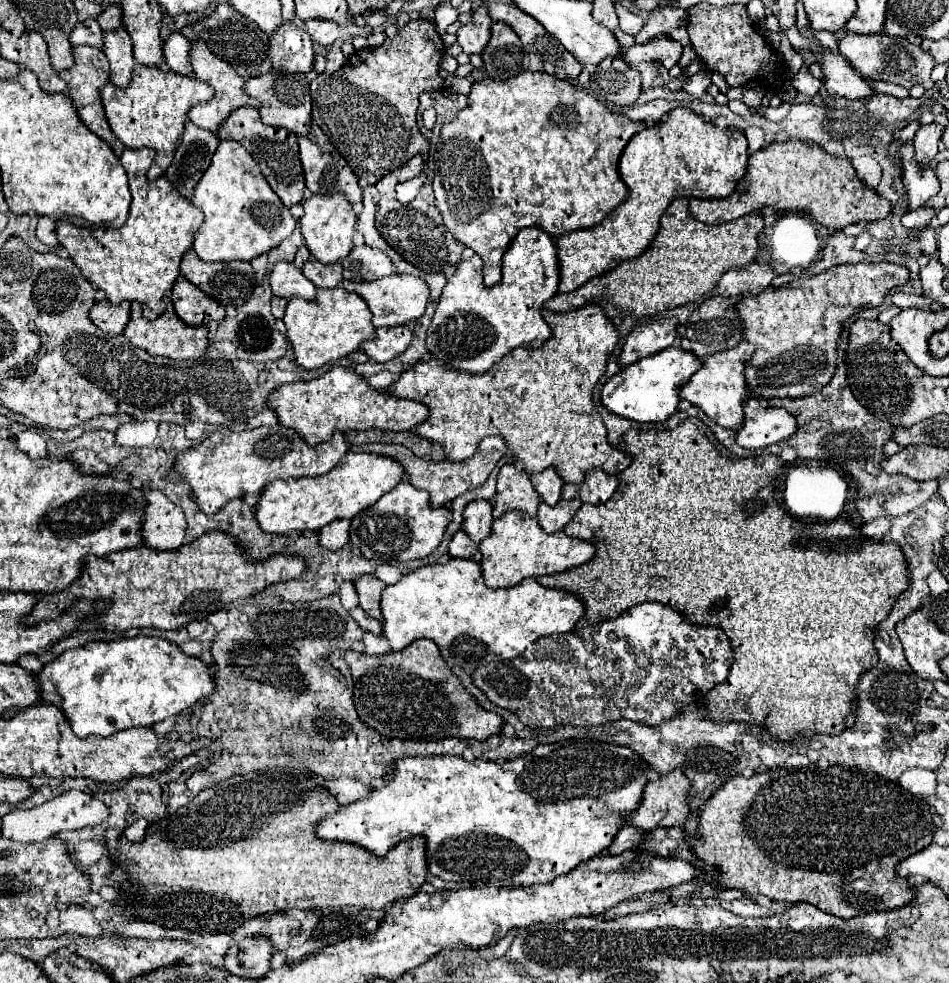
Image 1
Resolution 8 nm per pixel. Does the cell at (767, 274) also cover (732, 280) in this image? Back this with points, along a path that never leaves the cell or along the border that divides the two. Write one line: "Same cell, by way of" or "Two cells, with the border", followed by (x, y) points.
Same cell, by way of (750, 278)

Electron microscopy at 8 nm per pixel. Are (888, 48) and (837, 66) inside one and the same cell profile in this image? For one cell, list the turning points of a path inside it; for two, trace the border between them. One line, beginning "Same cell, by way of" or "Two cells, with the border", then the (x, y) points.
Two cells, with the border (838, 40), (838, 48), (840, 54), (843, 55), (845, 59), (847, 59), (847, 61), (851, 64), (851, 67), (854, 67), (866, 79)

